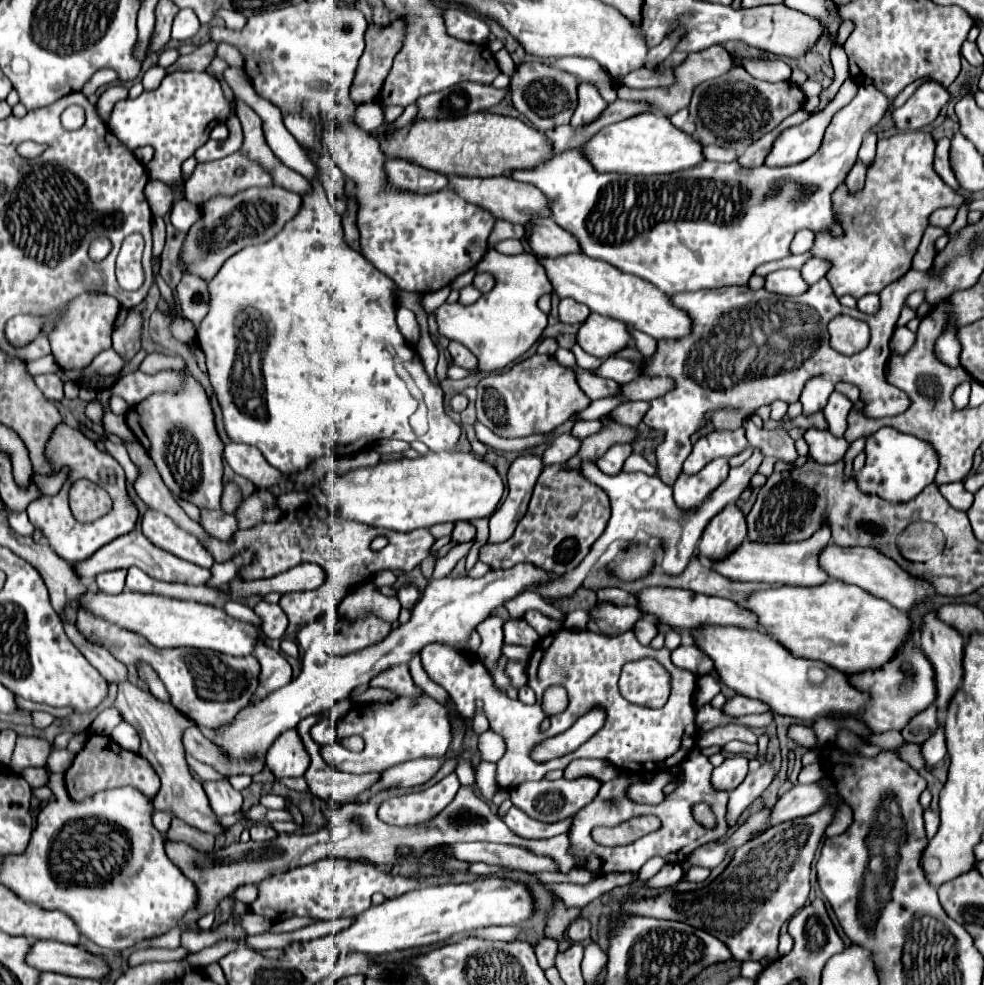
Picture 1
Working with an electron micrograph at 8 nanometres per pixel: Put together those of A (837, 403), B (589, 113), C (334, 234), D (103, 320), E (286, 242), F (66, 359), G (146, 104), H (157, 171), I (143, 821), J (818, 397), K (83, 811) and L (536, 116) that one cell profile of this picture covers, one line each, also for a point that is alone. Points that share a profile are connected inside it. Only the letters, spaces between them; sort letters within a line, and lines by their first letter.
A
B
C E
D F
G H
I K
J
L

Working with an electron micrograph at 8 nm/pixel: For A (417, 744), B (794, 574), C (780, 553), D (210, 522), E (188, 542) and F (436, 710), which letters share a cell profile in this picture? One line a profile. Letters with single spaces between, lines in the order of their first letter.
A F
B C
D
E

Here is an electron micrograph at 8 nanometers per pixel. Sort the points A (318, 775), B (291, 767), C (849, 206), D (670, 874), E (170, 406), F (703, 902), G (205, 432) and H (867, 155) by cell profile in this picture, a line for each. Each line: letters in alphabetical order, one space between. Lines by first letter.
A
B
C
D
E G
F
H

